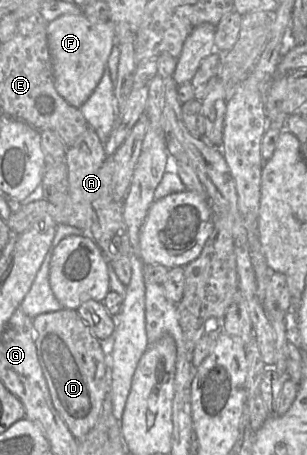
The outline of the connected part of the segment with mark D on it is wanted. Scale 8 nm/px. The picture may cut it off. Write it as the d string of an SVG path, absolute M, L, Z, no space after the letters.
M63 308L33 319L39 363L52 403L76 439L82 439L96 424L103 401L111 388L111 368L106 346L97 339L77 310Z

